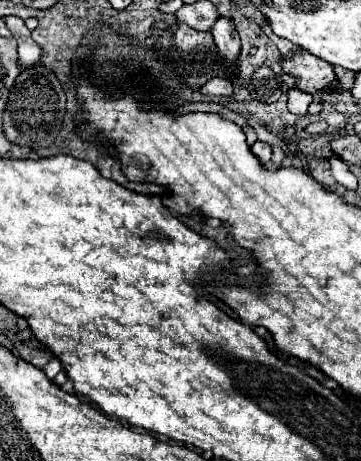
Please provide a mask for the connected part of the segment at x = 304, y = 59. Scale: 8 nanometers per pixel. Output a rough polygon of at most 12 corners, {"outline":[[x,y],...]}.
{"outline":[[305,50],[281,56],[285,74],[307,94],[335,82],[333,66]]}

